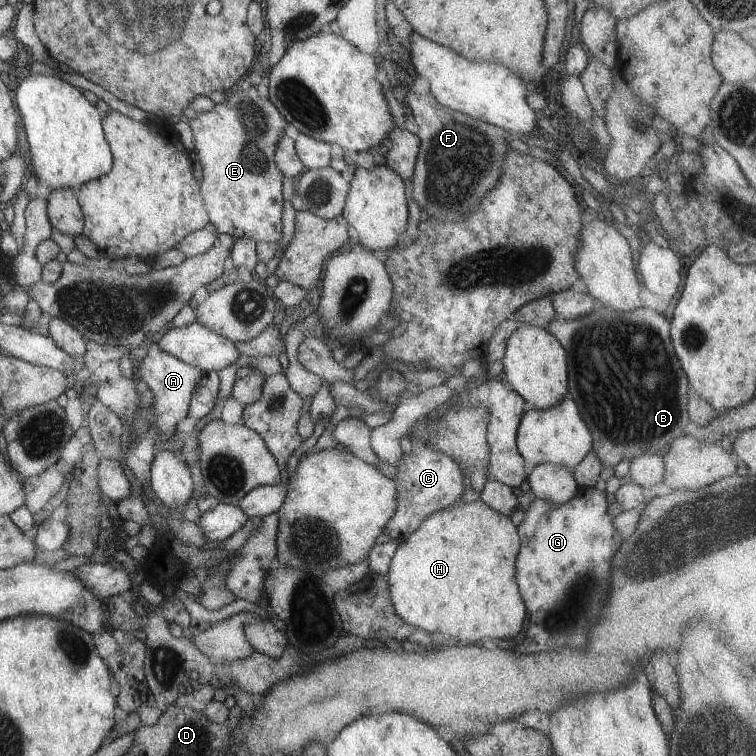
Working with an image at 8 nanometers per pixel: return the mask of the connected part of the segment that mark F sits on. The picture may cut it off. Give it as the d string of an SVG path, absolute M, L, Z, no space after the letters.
M412 91L405 98L419 126L417 135L421 142L412 179L411 201L419 212L443 223L463 221L466 214L472 214L478 208L488 190L498 184L508 154L506 136L513 135L503 128L440 105L430 91L427 94Z

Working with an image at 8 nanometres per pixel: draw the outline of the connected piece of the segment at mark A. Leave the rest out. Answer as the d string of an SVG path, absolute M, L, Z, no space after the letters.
M152 342L152 346L146 349L143 359L136 378L142 379L153 390L154 403L150 410L152 426L156 427L161 435L170 438L176 432L178 424L186 420L194 389L202 380L205 371L168 354L155 342Z

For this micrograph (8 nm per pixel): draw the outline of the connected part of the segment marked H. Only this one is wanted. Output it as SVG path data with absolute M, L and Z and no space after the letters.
M478 500L472 503L458 503L449 509L442 509L433 512L428 518L425 518L425 521L412 533L406 537L406 540L400 544L398 550L395 552L395 555L392 557L391 565L387 574L387 583L390 591L390 600L393 602L395 611L398 613L398 616L402 618L403 621L406 621L409 625L418 627L419 629L425 630L428 634L438 634L442 639L442 644L481 644L483 641L488 641L491 639L512 639L521 637L524 631L524 621L526 621L526 605L522 595L519 593L519 586L515 577L515 562L517 559L517 554L520 550L520 537L518 534L518 529L512 523L510 517L504 516L503 514L497 513L493 508L490 508L484 501Z

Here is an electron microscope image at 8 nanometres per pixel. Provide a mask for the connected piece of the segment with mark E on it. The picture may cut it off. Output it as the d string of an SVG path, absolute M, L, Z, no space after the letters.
M252 85L243 90L238 90L224 99L224 102L215 103L212 109L208 112L199 112L194 119L187 120L193 132L195 150L193 156L200 160L203 168L203 182L201 183L201 193L204 197L205 209L209 216L209 222L215 226L218 233L226 233L233 236L235 240L240 237L248 237L254 239L256 242L268 241L275 242L282 238L282 213L284 206L284 198L282 197L282 181L284 180L284 173L278 168L275 161L275 150L280 138L284 134L284 127L287 120L280 114L280 111L272 104L272 101L267 98L266 93L258 90L258 87Z

